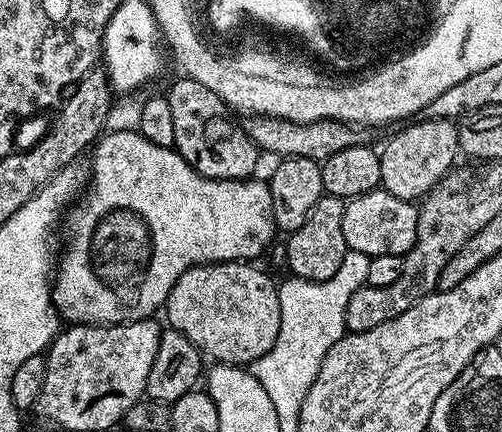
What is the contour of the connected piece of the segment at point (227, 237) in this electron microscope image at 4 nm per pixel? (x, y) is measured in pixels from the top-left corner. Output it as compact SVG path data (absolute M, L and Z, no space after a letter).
M112 129L101 134L91 155L90 186L67 212L68 244L64 256L59 256L52 280L52 301L61 320L69 324L111 325L151 319L168 302L174 281L186 269L203 263L256 261L267 249L272 234L277 234L270 189L263 178L202 177L175 149L146 141L139 130Z

